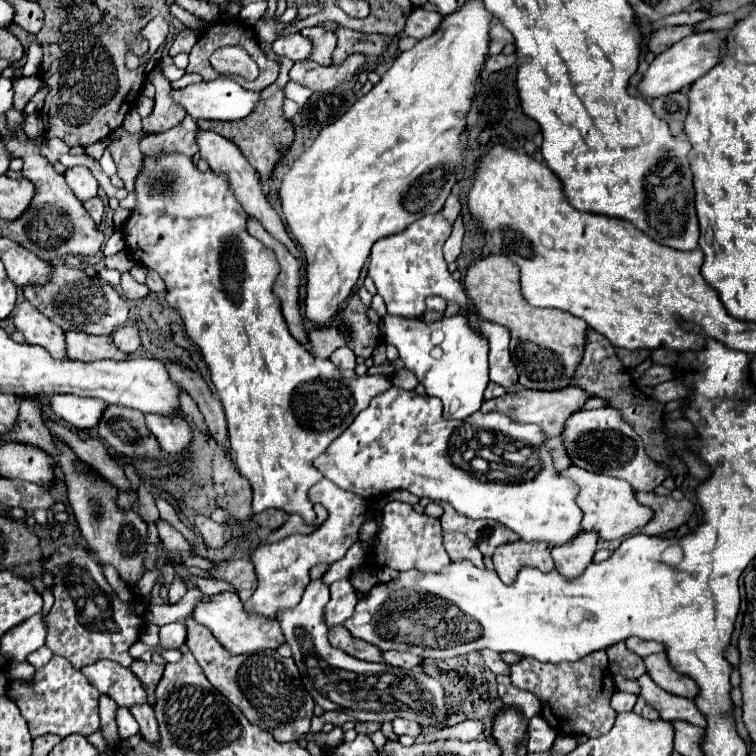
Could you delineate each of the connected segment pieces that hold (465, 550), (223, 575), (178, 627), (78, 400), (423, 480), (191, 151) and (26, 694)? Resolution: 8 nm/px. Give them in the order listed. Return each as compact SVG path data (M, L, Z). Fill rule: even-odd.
M443 532L443 546L451 560L467 558L467 560L475 562L479 568L483 566L481 552L477 550L477 546L473 546L469 536L465 536L463 532Z
M243 558L243 560L221 562L213 572L215 572L215 578L231 582L237 588L237 594L239 594L241 602L247 602L249 596L257 588L257 576L253 572L253 562L251 560Z
M183 622L165 624L159 628L159 644L163 648L179 648L185 642L185 634L187 634L187 628Z
M51 396L51 410L57 418L69 422L79 430L89 430L99 424L101 412L105 412L105 402L97 398L81 398L81 396Z
M393 386L385 394L375 396L371 400L369 408L365 408L353 420L353 424L333 444L329 444L329 448L317 460L313 460L313 466L325 478L335 482L341 490L359 494L363 498L377 498L383 492L389 494L393 490L409 490L411 494L415 494L419 498L429 498L433 502L449 502L463 516L497 520L497 522L509 526L511 530L515 530L521 540L527 540L527 542L539 540L539 542L559 546L559 544L565 544L565 542L573 540L581 532L583 512L575 502L577 484L573 484L573 480L569 480L565 476L559 476L559 472L553 466L551 454L545 448L545 440L547 440L547 436L535 424L513 422L509 416L505 416L501 412L487 412L487 414L485 412L475 412L475 414L467 416L465 420L445 420L441 400L431 398L427 394L419 396L415 390L409 392L409 390ZM463 424L473 426L473 428L485 428L485 430L491 430L495 434L501 432L501 434L507 434L507 436L515 436L517 440L525 442L527 446L539 446L537 452L539 452L539 458L541 458L541 464L543 464L541 472L533 480L517 482L517 484L505 484L505 482L481 480L473 472L467 472L467 470L455 466L453 460L451 460L451 436Z
M185 116L181 124L161 134L149 134L141 142L141 152L145 156L155 156L155 152L183 152L187 156L195 156L197 148L197 124L191 116Z
M53 656L43 668L35 670L31 680L13 680L7 696L19 706L21 714L29 724L33 738L43 734L83 734L89 736L99 730L99 692L89 684L89 680L75 670L69 660Z

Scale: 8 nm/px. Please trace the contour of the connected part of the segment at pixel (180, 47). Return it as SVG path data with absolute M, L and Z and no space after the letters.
M185 28L185 30L173 40L169 56L177 56L179 52L191 52L191 48L195 46L195 42L197 42L197 32Z

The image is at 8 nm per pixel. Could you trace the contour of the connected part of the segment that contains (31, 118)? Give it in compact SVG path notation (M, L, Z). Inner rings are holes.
M29 114L29 116L25 118L23 132L25 132L25 136L29 136L29 138L43 136L43 124L41 124L41 118L39 118L37 114Z

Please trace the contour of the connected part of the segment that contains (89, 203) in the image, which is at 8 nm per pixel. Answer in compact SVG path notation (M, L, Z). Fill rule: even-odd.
M95 196L95 198L91 198L91 200L87 200L83 203L87 212L89 212L89 216L93 218L93 222L95 222L95 226L99 228L99 224L101 224L101 216L103 216L103 202L101 202L101 198L99 196Z

